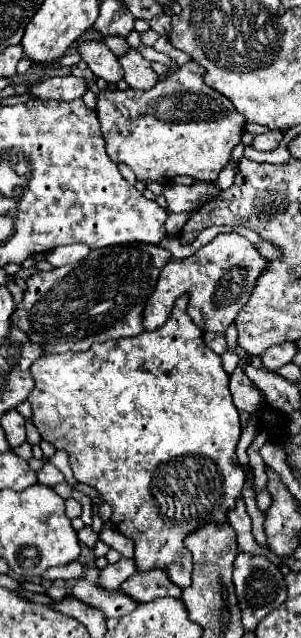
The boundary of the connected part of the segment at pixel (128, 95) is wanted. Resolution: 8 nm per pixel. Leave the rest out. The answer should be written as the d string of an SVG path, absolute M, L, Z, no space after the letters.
M187 62L149 90L99 90L97 114L113 162L125 162L137 180L161 182L175 176L217 180L231 150L241 142L245 116L203 82L205 68Z

